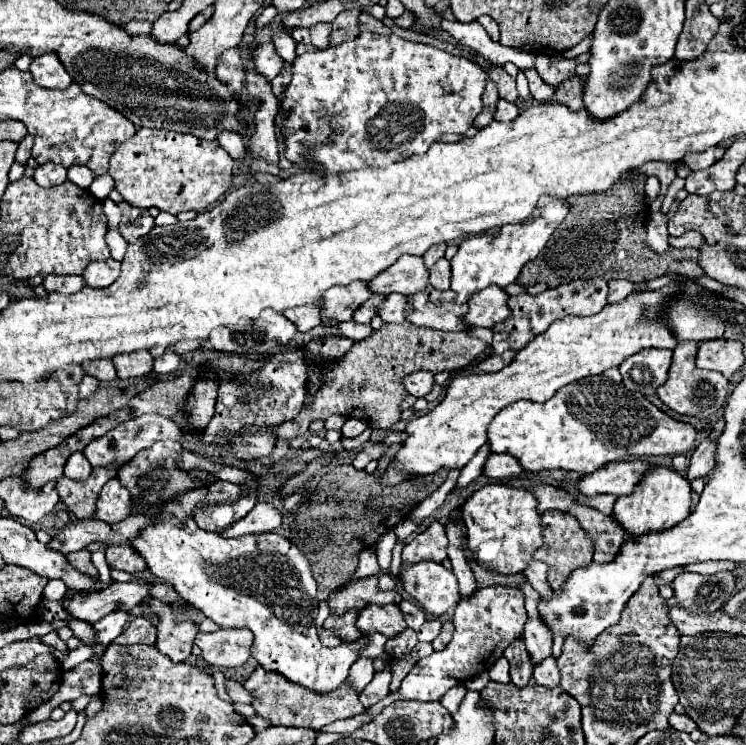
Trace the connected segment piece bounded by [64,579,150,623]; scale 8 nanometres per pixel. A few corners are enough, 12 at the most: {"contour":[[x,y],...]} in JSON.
{"contour":[[114,581],[100,593],[76,593],[64,611],[94,623],[112,611],[132,615],[150,581]]}

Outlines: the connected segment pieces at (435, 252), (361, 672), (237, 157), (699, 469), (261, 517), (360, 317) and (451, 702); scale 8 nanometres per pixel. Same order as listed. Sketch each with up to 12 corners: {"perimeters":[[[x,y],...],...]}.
{"perimeters":[[[446,243],[432,245],[422,255],[426,269],[444,257]],[[358,659],[346,683],[360,695],[374,675],[372,659]],[[224,131],[218,143],[234,161],[244,161],[242,135]],[[704,439],[690,457],[686,479],[706,477],[716,441]],[[258,503],[222,537],[268,533],[282,525],[272,503]],[[382,297],[366,299],[352,315],[356,323],[370,323]],[[462,685],[452,689],[442,697],[444,707],[450,713],[460,707],[464,693]]]}

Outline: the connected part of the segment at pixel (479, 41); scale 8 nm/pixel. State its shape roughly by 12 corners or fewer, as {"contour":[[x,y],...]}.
{"contour":[[442,21],[442,29],[480,57],[520,69],[534,55],[494,43],[478,23]]}

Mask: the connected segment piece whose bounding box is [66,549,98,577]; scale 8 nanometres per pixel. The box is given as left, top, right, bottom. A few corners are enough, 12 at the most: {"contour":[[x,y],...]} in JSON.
{"contour":[[90,551],[68,553],[66,559],[80,573],[98,577]]}

